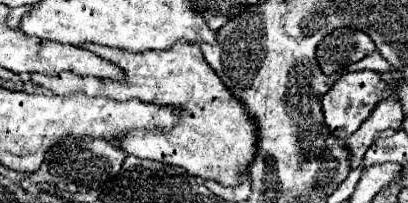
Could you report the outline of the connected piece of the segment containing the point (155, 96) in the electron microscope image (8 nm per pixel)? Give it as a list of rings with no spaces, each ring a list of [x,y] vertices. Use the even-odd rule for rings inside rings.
[[[179,40],[179,44],[173,48],[159,52],[127,52],[101,44],[83,44],[83,48],[119,66],[125,74],[121,86],[111,86],[113,80],[75,76],[71,72],[61,72],[55,76],[31,74],[31,82],[55,92],[57,96],[83,92],[87,96],[107,96],[115,100],[139,98],[159,106],[177,106],[181,108],[181,118],[175,122],[175,128],[167,132],[157,128],[149,128],[149,132],[131,132],[131,136],[123,136],[121,148],[137,158],[181,166],[195,178],[215,180],[223,186],[235,186],[241,178],[249,178],[247,168],[255,156],[257,140],[255,124],[251,122],[243,104],[231,96],[231,92],[219,80],[215,70],[203,60],[203,54],[197,48],[191,48],[191,44],[185,40]]]

